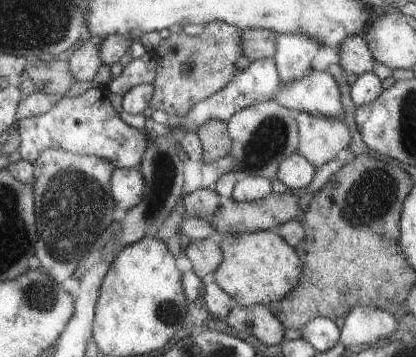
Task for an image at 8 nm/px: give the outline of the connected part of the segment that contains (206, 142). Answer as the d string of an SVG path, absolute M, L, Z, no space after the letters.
M211 119L197 129L197 137L202 143L202 161L213 163L229 154L232 148L232 139L227 131L226 122Z

